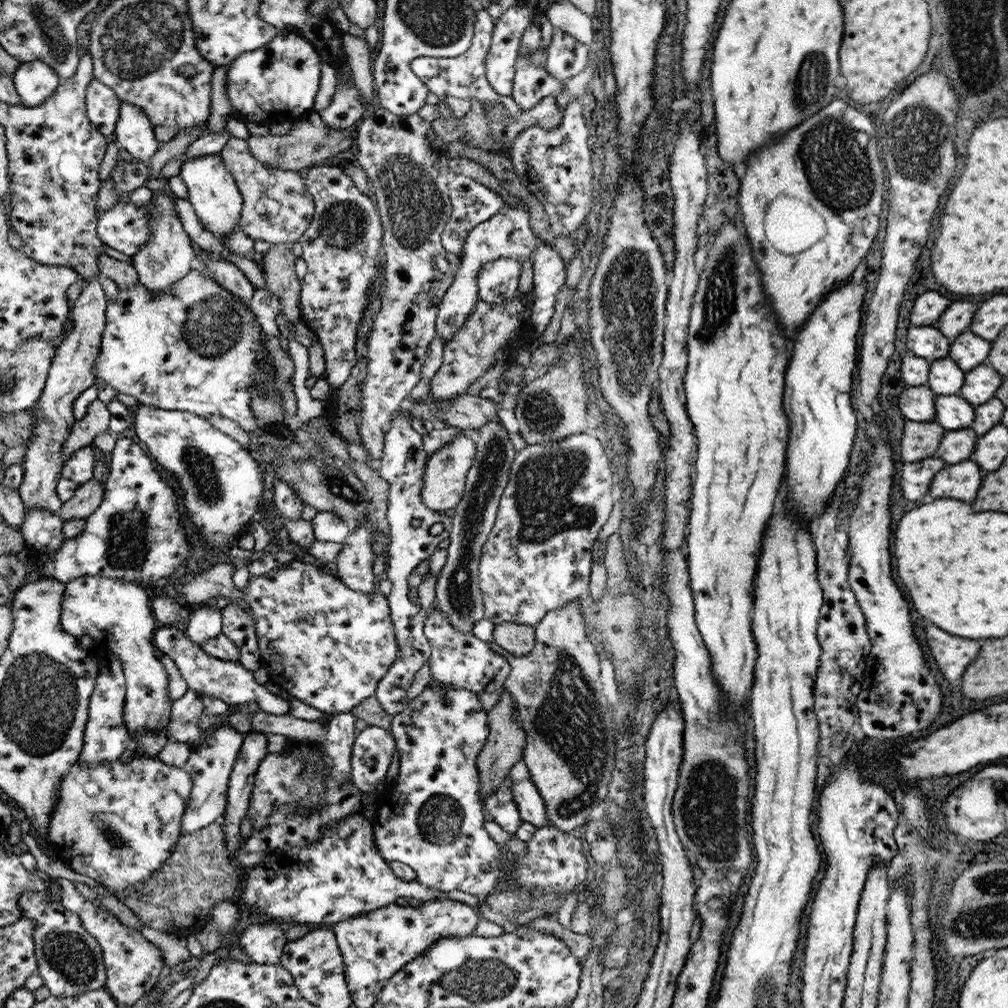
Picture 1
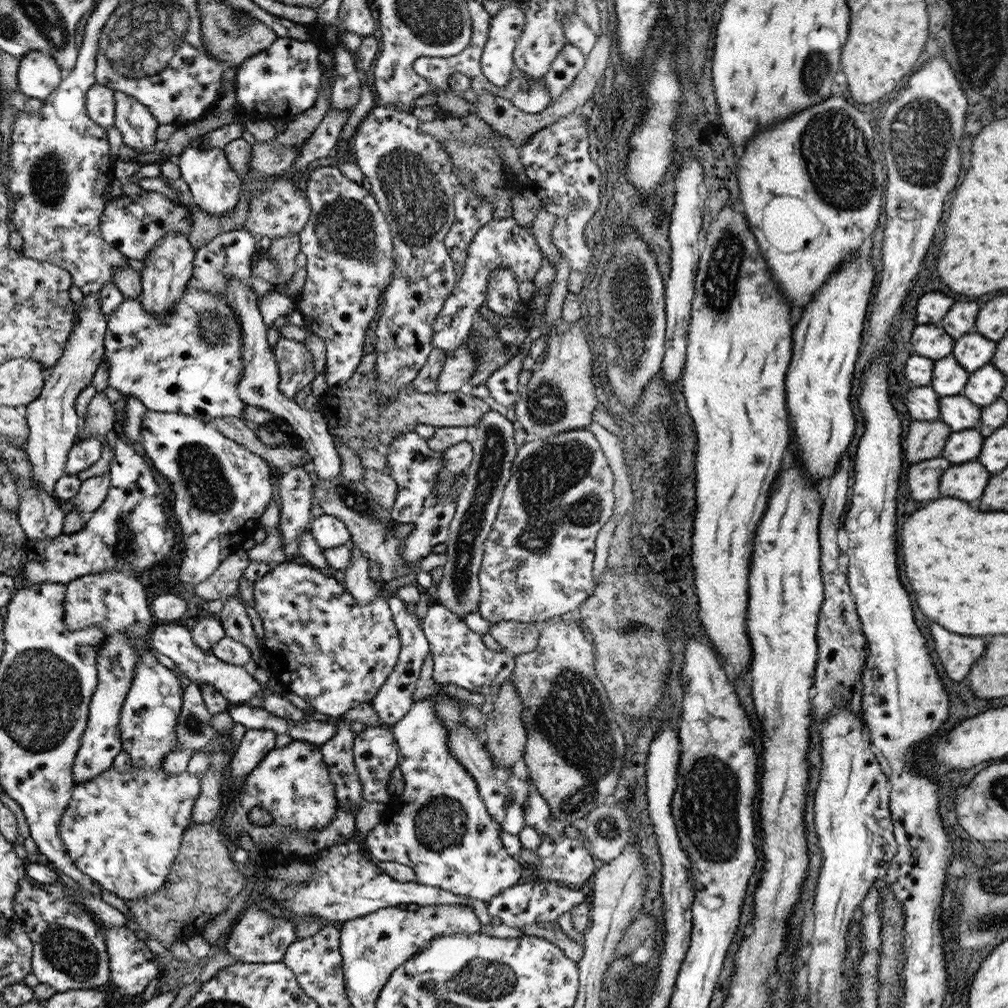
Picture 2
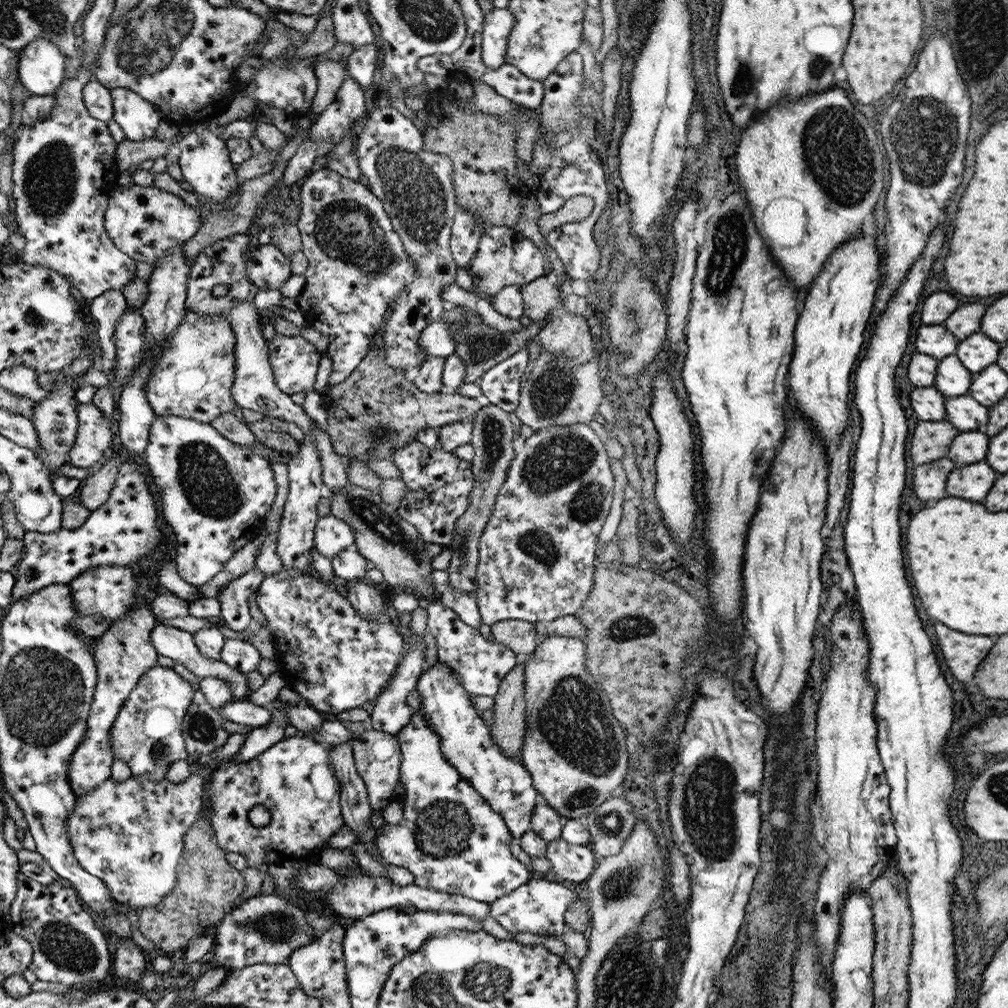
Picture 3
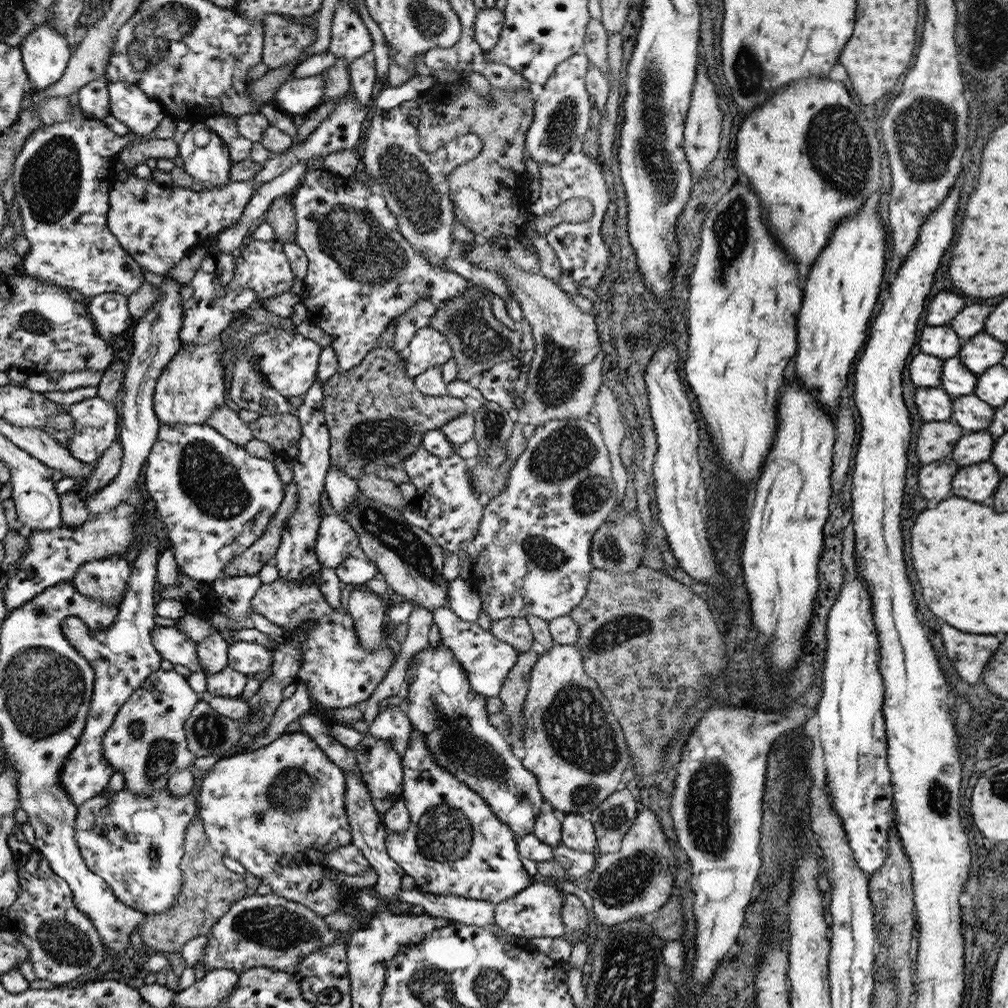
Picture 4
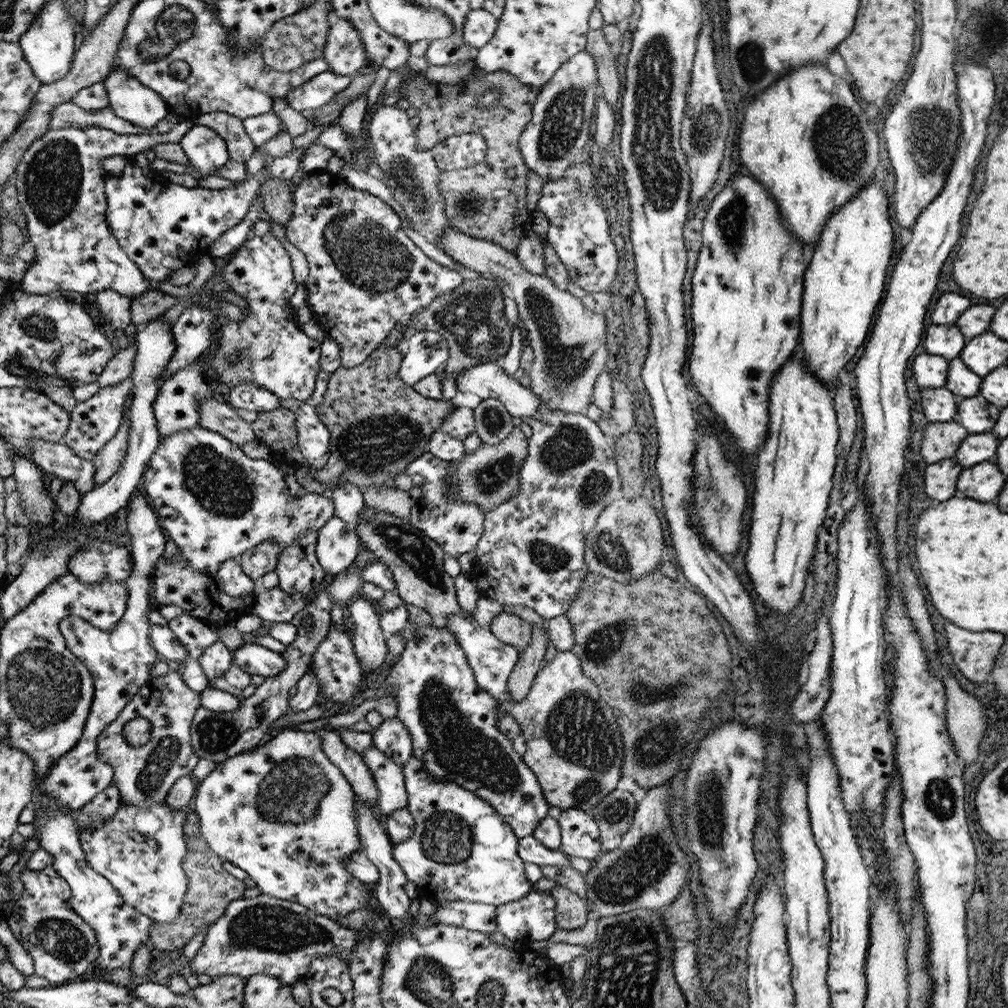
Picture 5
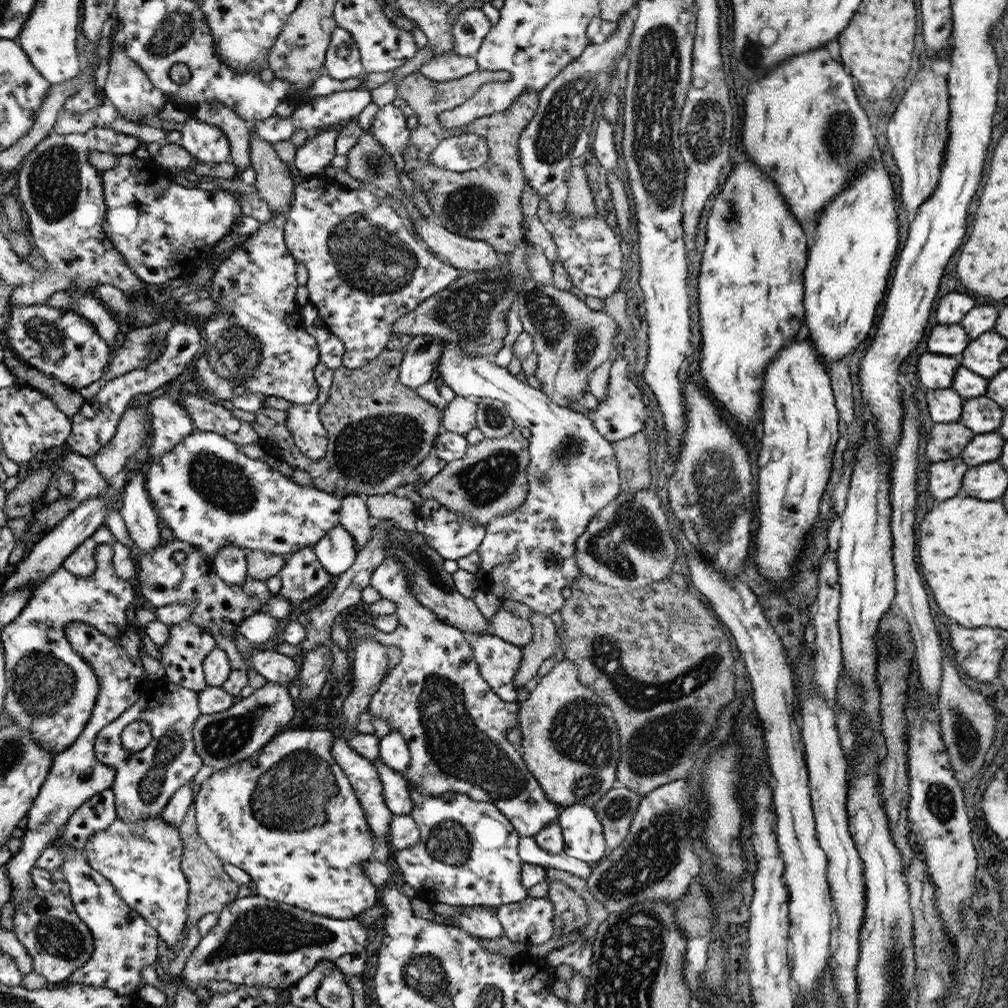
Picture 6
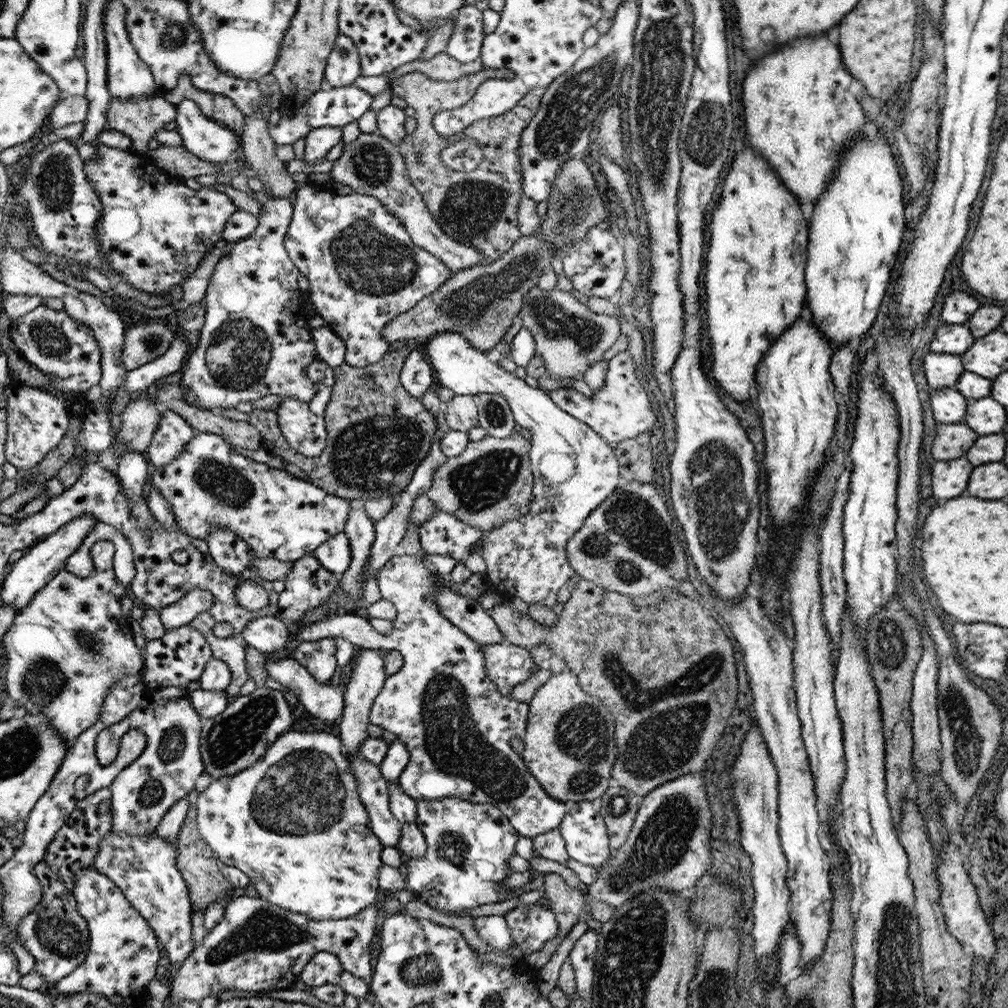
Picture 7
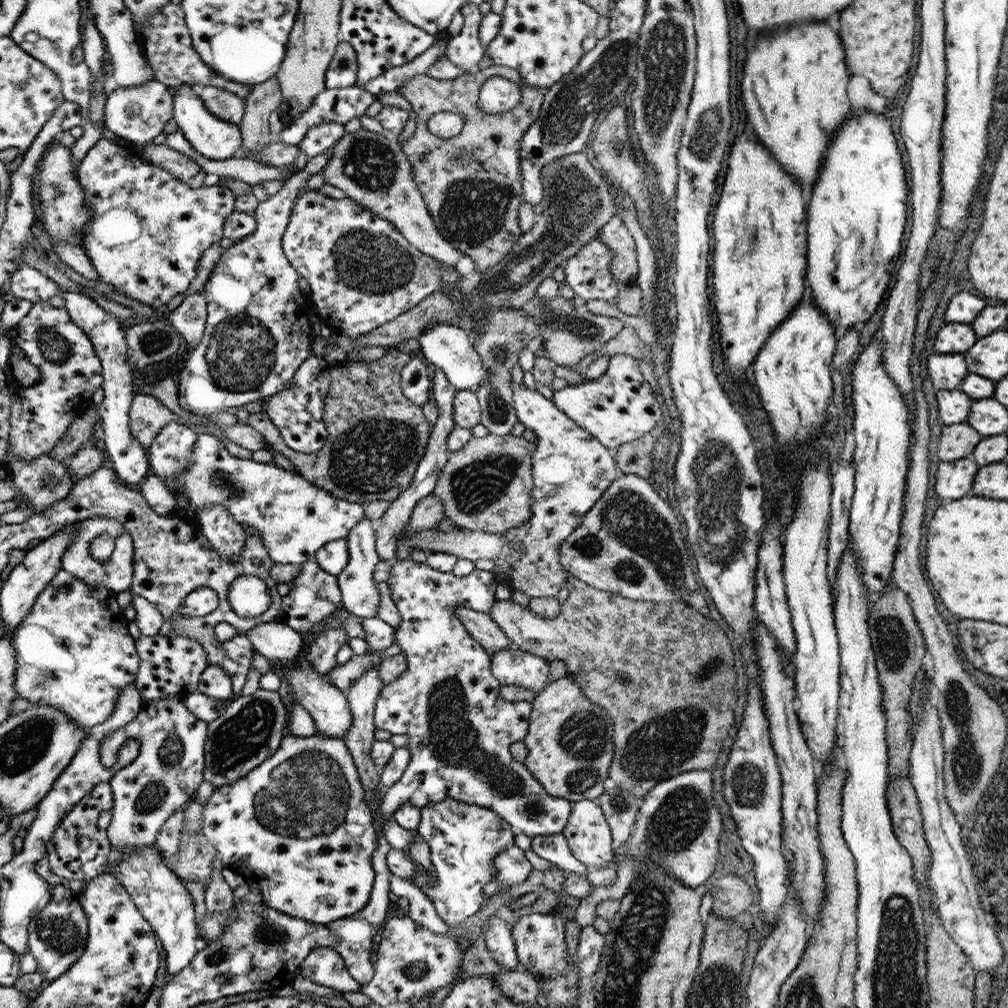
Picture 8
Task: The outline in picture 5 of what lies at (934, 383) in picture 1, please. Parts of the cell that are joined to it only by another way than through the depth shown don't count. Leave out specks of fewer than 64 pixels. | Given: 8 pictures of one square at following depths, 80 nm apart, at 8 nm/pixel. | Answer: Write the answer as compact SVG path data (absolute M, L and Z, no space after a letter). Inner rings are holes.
M959 356L950 360L945 387L957 397L970 398L978 395L982 381L983 377L974 374Z

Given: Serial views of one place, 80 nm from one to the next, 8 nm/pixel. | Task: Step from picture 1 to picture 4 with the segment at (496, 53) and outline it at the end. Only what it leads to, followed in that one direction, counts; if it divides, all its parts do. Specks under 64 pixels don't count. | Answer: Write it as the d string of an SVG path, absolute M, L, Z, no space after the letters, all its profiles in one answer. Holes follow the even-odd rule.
M484 8L476 12L473 25L474 40L480 45L483 54L494 50L504 26L504 12L494 8Z

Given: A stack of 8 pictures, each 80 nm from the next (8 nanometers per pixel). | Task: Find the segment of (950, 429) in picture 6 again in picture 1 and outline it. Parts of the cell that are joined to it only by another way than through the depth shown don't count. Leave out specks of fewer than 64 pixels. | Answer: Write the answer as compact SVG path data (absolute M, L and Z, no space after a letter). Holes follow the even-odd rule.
M906 420L900 442L902 462L914 463L934 457L945 431L945 428L936 420L917 423Z

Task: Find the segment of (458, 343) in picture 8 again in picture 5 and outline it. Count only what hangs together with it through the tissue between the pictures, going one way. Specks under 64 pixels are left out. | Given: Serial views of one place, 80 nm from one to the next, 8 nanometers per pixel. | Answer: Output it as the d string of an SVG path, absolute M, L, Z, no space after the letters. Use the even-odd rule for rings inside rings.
M500 362L470 367L454 379L460 392L473 392L484 400L499 400L514 413L515 418L521 418L532 427L532 436L528 439L529 456L521 469L520 489L514 493L512 499L499 504L485 515L482 537L473 550L478 561L470 574L478 587L479 596L497 601L502 608L527 606L544 620L566 614L572 601L576 599L576 590L589 573L584 562L584 538L598 524L601 512L616 500L624 498L615 450L598 423L585 413L545 409L542 399L529 387L524 387L508 375Z

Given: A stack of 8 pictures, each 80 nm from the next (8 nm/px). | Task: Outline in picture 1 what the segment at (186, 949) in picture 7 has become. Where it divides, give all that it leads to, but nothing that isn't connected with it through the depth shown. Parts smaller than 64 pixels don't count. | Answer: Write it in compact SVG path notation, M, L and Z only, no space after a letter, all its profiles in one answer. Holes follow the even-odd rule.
M135 757L130 764L118 760L96 766L78 760L61 780L59 800L50 819L49 840L56 846L58 859L74 872L96 880L113 892L132 891L151 878L178 846L182 819L192 792L193 776L157 757Z

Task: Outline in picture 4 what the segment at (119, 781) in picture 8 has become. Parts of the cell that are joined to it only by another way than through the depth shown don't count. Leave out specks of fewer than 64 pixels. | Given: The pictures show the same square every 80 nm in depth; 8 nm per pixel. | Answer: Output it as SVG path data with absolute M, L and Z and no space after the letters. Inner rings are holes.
M159 668L156 672L152 672L143 681L142 686L136 689L132 696L120 707L113 723L102 738L102 754L115 767L115 770L124 775L125 788L130 792L146 797L157 794L157 792L168 787L171 776L177 774L183 768L188 768L194 762L196 755L188 746L188 732L186 732L185 724L201 697L201 694L193 689L188 678L184 675L179 674L174 669L164 670ZM134 723L138 723L143 728L140 738L136 738L136 734L133 734L131 726Z

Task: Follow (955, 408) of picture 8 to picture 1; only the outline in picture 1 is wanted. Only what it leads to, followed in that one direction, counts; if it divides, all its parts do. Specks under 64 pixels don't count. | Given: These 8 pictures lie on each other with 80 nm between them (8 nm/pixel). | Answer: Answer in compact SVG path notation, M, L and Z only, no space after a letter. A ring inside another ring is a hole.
M927 385L907 386L898 396L898 404L906 420L930 422L935 420L935 397Z

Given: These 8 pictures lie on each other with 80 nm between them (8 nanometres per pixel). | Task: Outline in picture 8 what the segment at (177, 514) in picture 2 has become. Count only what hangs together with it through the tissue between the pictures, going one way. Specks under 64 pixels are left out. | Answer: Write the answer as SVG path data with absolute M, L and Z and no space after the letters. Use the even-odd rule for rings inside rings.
M200 432L194 452L184 473L172 480L162 480L174 498L176 494L184 494L188 500L188 507L179 512L199 524L197 512L200 509L212 504L224 506L244 532L258 532L274 562L302 565L315 559L325 544L347 539L350 531L366 517L365 505L330 496L324 489L298 476L296 471L278 468L274 463L230 456L226 445L215 435Z

